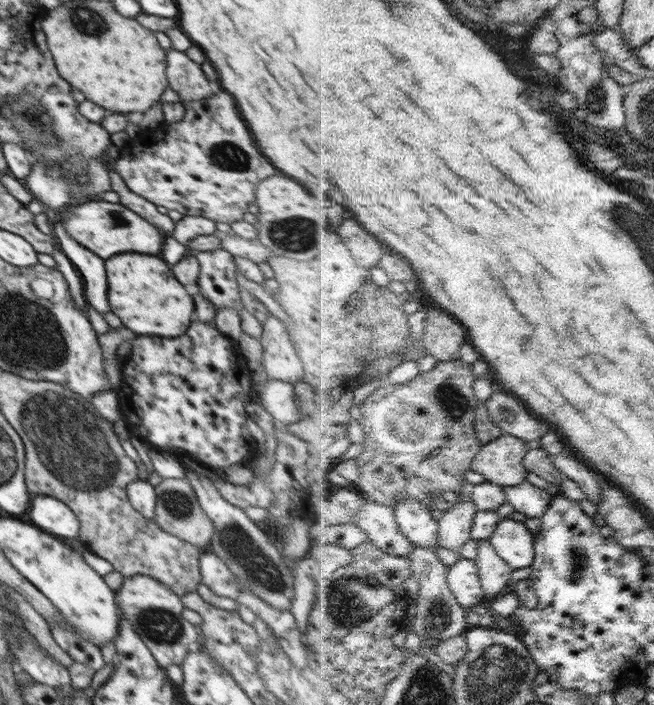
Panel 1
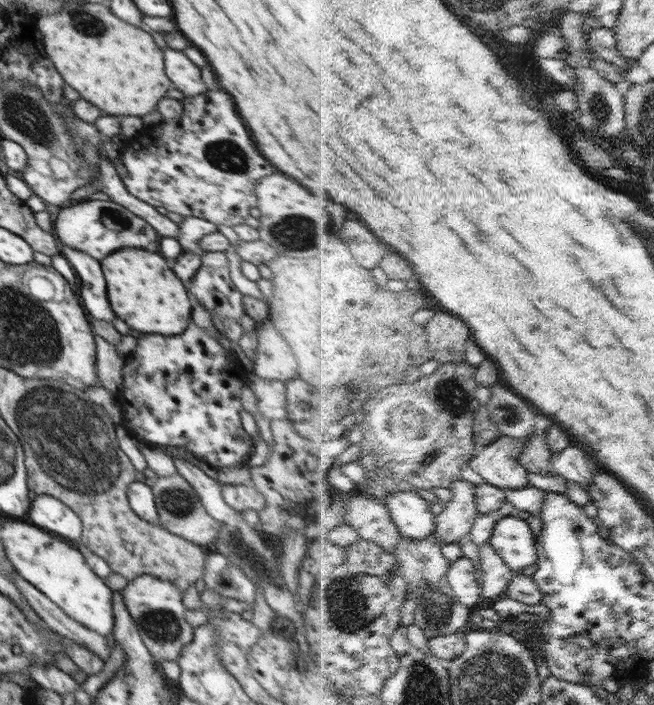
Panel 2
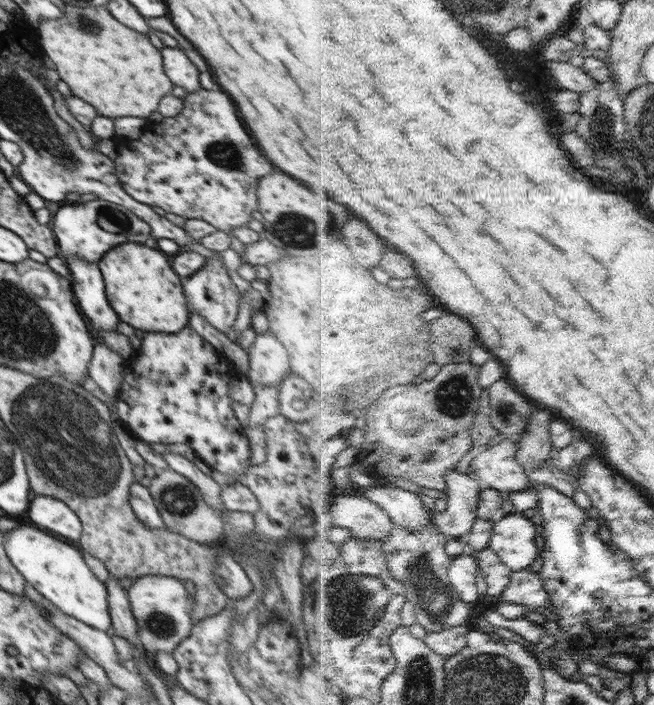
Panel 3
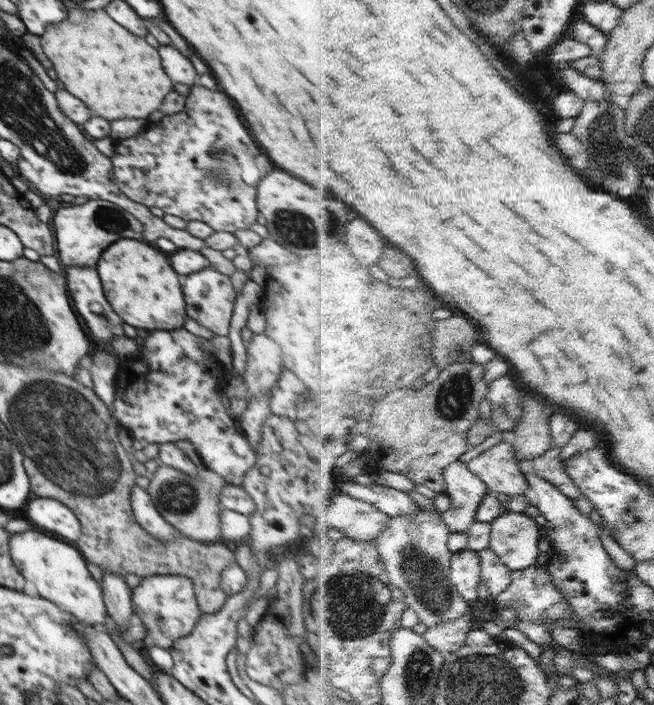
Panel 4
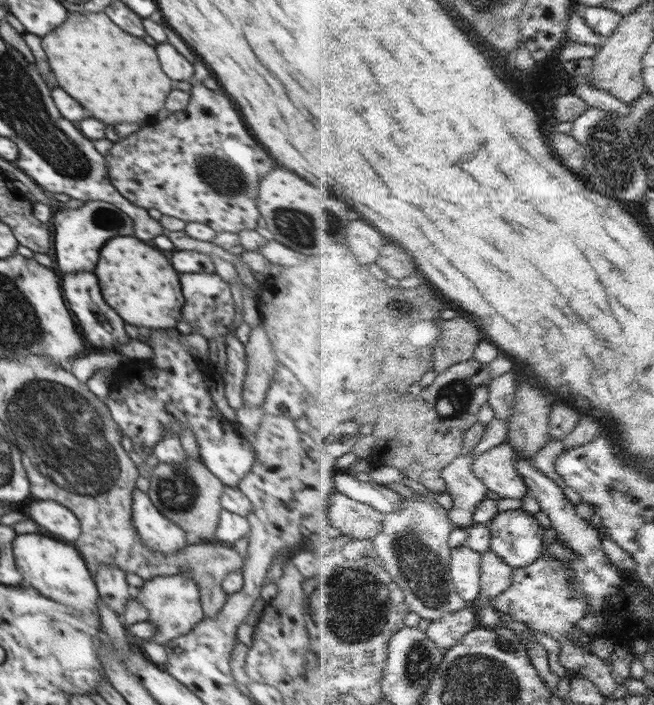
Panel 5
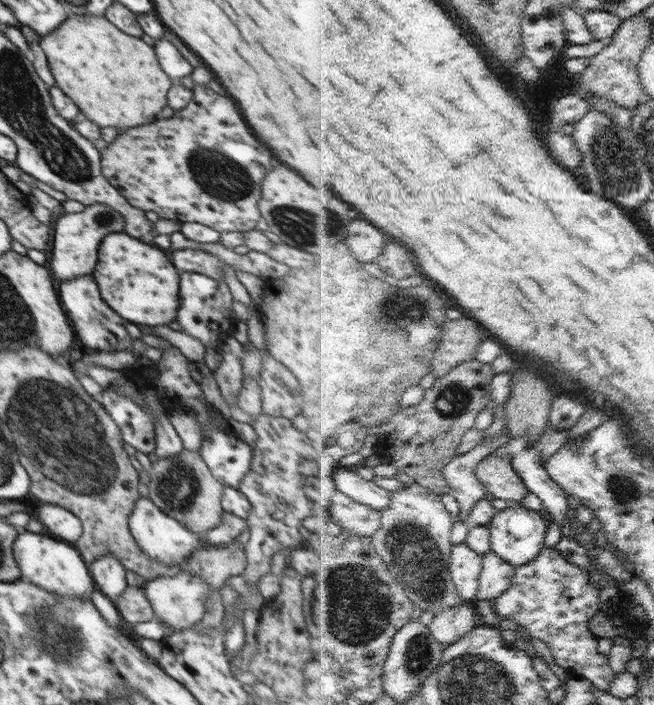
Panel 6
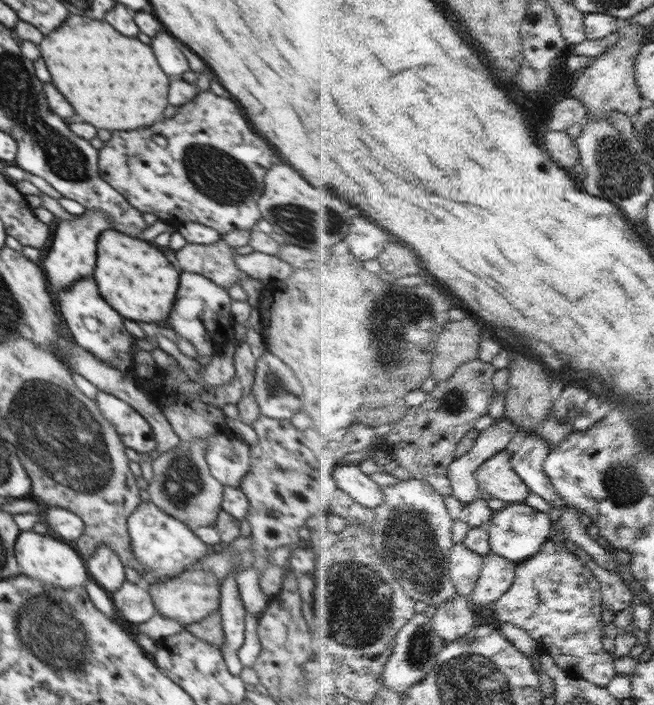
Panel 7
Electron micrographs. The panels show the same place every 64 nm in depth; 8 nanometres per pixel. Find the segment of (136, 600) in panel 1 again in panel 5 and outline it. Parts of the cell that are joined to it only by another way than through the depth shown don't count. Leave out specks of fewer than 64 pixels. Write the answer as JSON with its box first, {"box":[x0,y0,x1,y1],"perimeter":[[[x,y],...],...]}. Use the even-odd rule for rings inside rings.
{"box":[134,575,205,645],"perimeter":[[[190,575],[155,576],[145,580],[143,586],[134,591],[136,600],[148,611],[149,622],[157,628],[153,638],[148,639],[156,644],[164,645],[169,640],[190,632],[205,618],[204,606],[199,599],[200,590]]]}

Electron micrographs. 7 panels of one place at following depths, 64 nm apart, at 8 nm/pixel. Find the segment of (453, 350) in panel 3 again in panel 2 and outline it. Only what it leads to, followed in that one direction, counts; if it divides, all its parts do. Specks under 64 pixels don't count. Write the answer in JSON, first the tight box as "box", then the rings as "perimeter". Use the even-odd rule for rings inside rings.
{"box":[428,307,474,363],"perimeter":[[[439,307],[436,316],[428,326],[428,337],[430,337],[431,350],[436,352],[433,358],[440,358],[440,362],[462,363],[468,360],[468,342],[474,337],[474,333],[470,332],[470,326],[460,317],[443,310]]]}

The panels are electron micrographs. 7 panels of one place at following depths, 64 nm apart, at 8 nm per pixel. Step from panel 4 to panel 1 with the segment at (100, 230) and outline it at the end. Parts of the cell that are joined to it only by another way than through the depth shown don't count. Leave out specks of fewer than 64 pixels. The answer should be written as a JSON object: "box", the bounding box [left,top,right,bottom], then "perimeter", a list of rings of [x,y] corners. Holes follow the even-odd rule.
{"box":[62,199,164,260],"perimeter":[[[99,199],[85,201],[84,204],[66,211],[62,215],[62,222],[68,234],[77,243],[84,245],[104,260],[122,252],[140,252],[158,256],[164,244],[164,234],[156,226],[152,226],[144,217],[120,203]]]}

